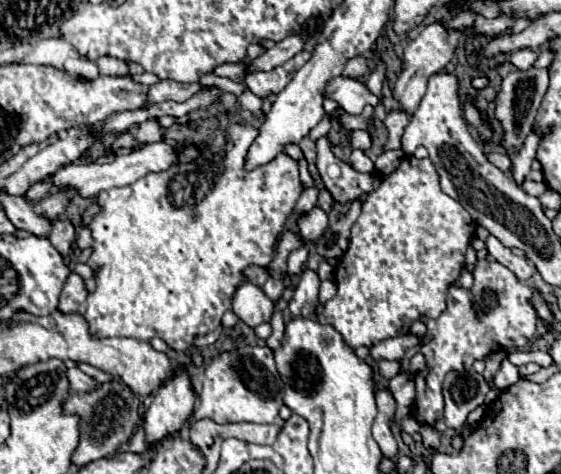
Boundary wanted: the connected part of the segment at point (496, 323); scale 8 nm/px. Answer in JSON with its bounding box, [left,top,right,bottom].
[412,259,536,425]

